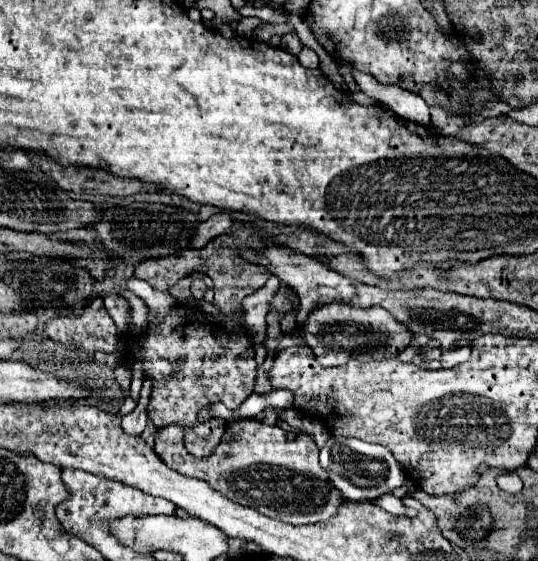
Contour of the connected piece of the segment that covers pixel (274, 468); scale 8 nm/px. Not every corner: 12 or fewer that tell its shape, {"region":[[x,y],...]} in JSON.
{"region":[[231,419],[215,455],[183,447],[181,425],[155,453],[181,475],[291,525],[323,523],[343,497],[311,435]]}

